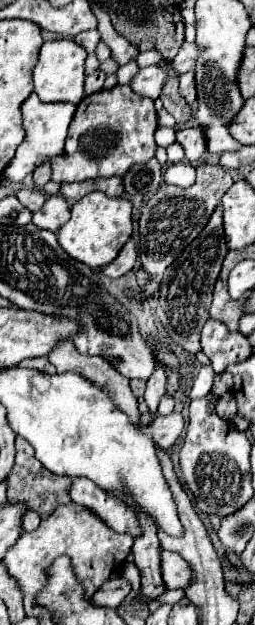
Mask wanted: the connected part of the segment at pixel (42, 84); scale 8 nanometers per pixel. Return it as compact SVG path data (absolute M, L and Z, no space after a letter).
M57 39L57 41L43 43L37 65L33 67L33 87L35 87L35 93L39 95L39 99L45 103L67 101L67 103L77 105L85 97L85 89L83 89L85 57L87 57L85 49L79 47L71 39Z

